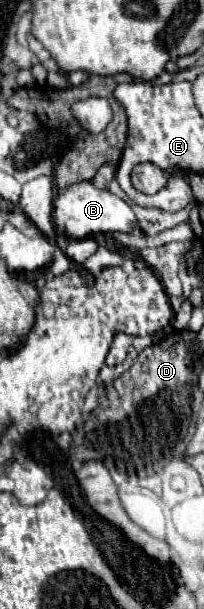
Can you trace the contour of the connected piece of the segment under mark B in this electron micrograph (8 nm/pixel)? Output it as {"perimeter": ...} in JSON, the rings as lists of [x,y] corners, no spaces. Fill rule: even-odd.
{"perimeter":[[[83,180],[59,190],[53,202],[53,220],[57,232],[67,238],[85,238],[97,232],[133,232],[137,228],[137,218],[131,206],[107,188],[99,190],[93,180]]]}

